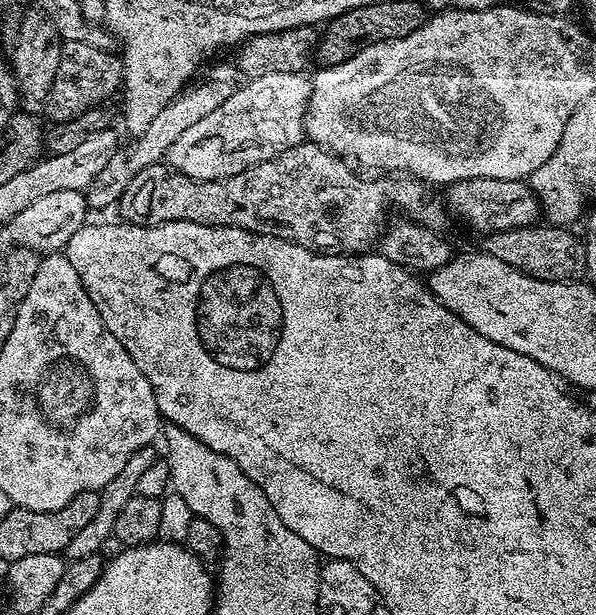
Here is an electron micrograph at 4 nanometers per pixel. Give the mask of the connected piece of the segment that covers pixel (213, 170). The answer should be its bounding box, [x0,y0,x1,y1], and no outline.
[168,71,316,179]

